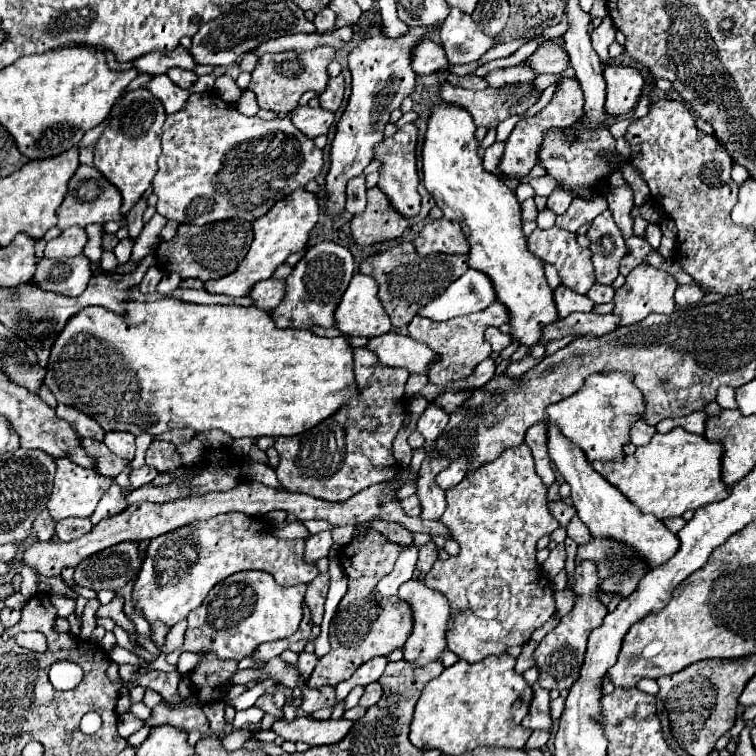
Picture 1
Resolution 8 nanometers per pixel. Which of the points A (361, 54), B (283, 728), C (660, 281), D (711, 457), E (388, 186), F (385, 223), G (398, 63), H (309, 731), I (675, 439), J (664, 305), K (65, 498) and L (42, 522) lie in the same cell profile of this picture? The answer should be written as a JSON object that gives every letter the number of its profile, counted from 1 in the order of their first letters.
{"A":1,"B":2,"C":3,"D":4,"E":5,"F":6,"G":1,"H":2,"I":4,"J":3,"K":7,"L":8}

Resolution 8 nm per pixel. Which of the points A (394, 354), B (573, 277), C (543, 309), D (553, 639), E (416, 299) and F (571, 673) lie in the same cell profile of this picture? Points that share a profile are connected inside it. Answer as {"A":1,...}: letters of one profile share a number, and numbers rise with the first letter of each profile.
{"A":1,"B":2,"C":3,"D":4,"E":5,"F":4}

